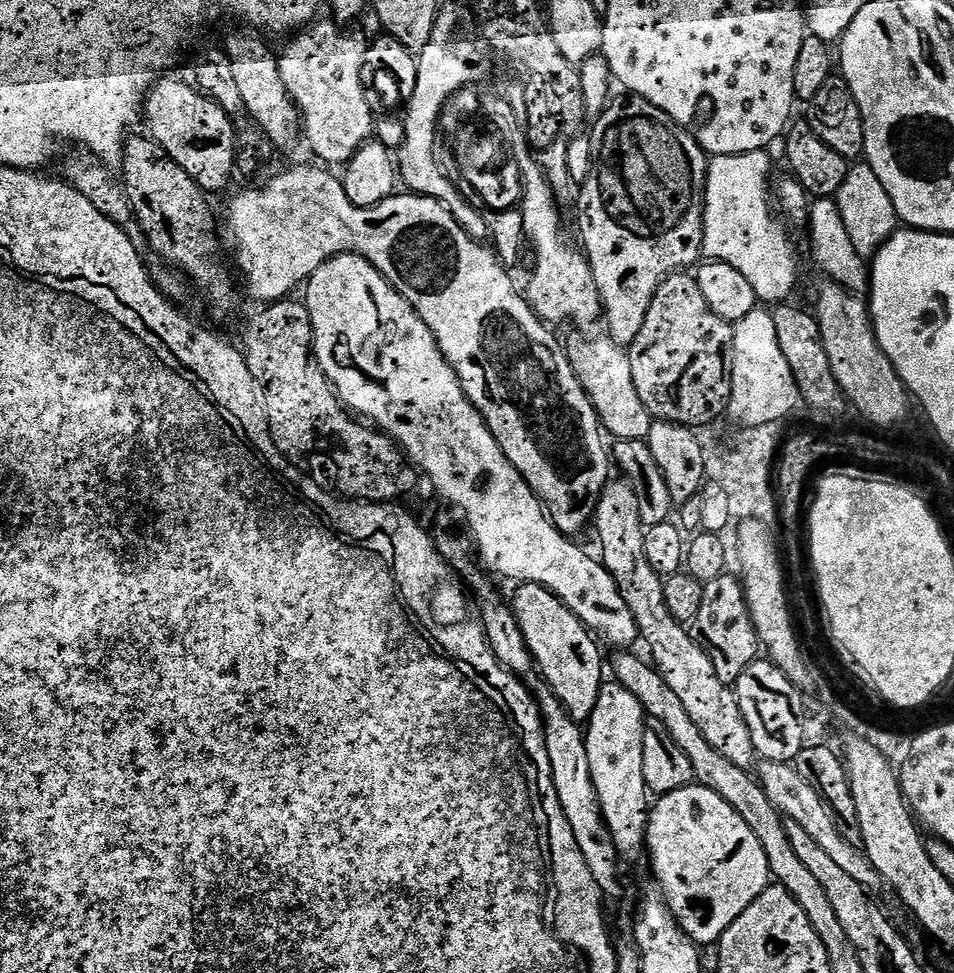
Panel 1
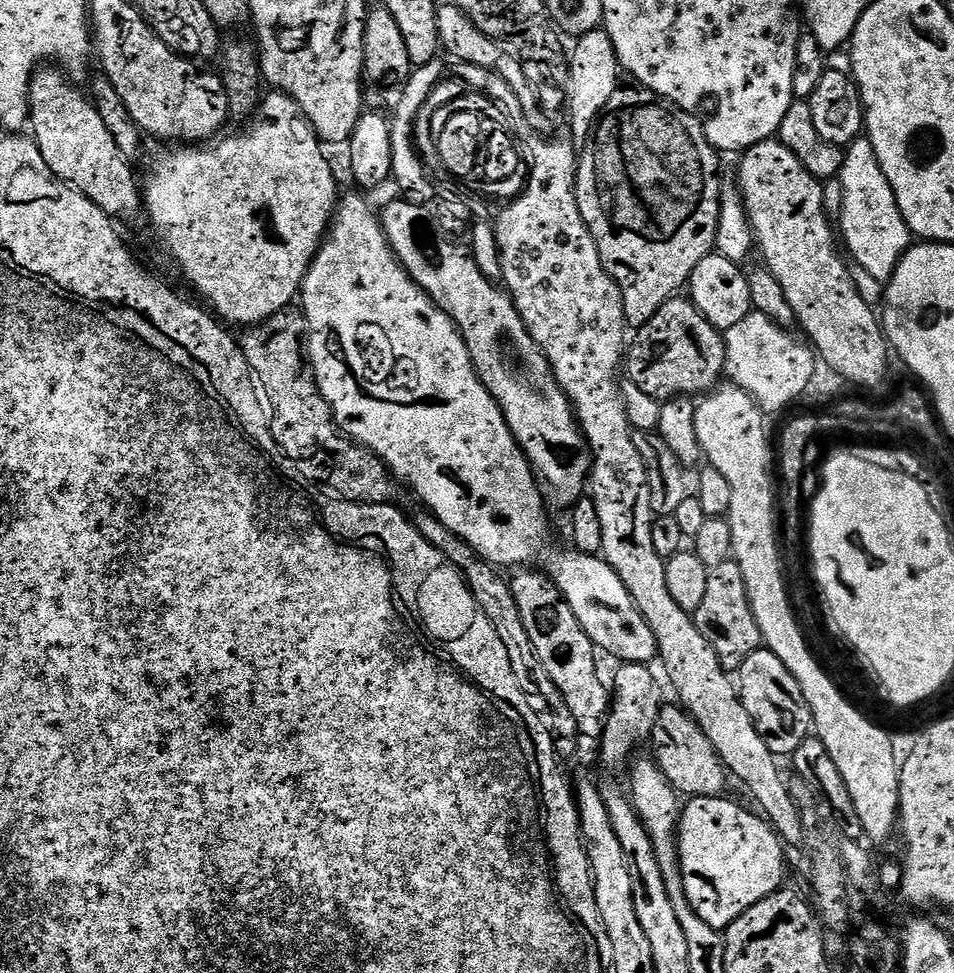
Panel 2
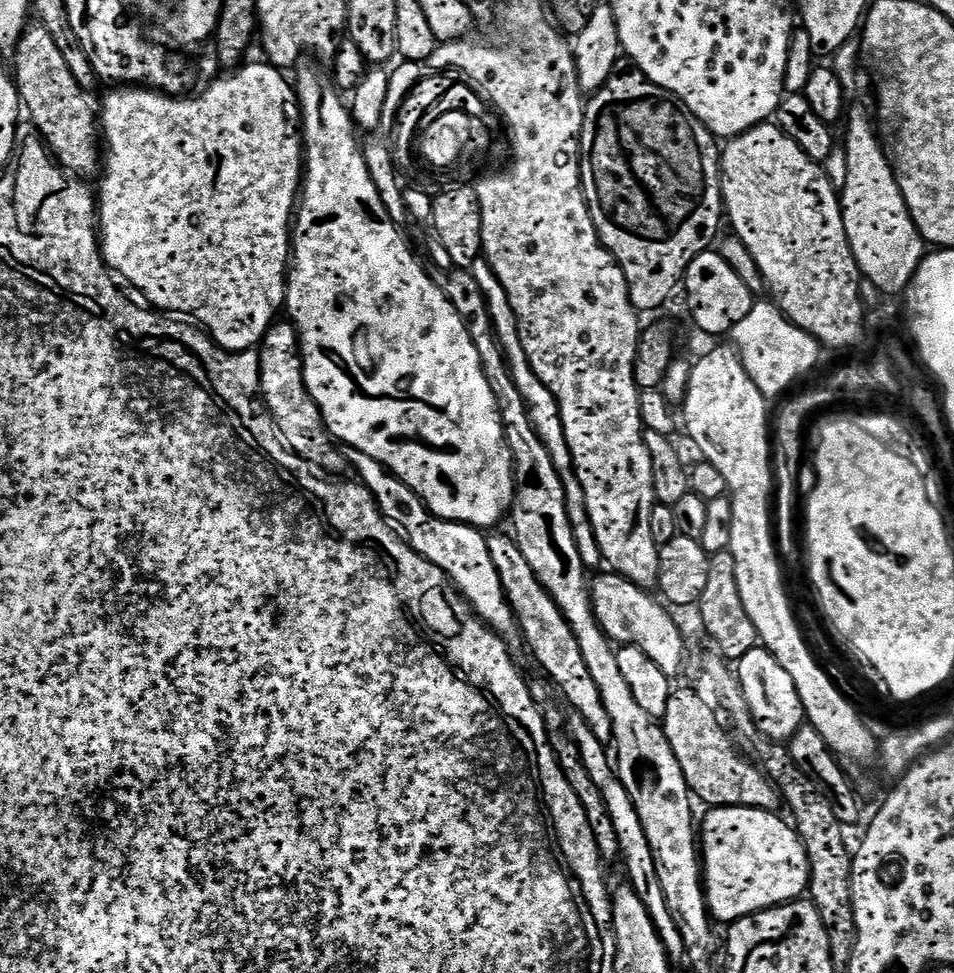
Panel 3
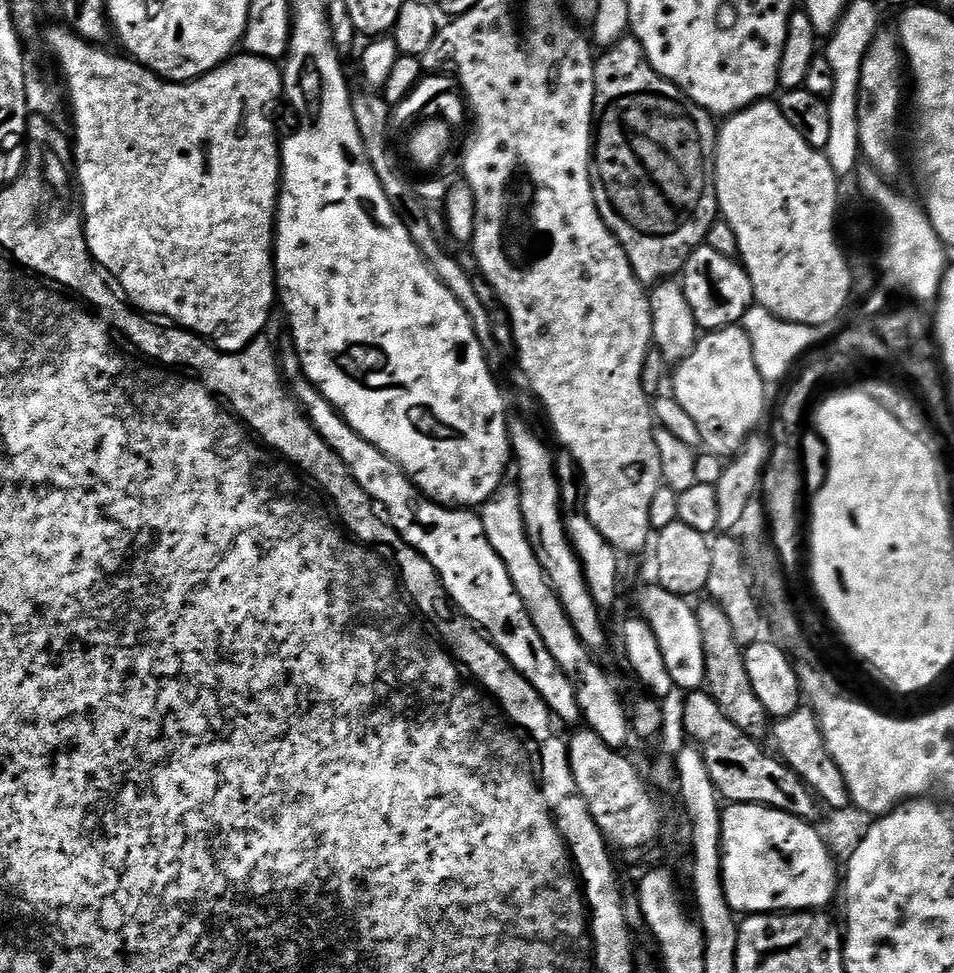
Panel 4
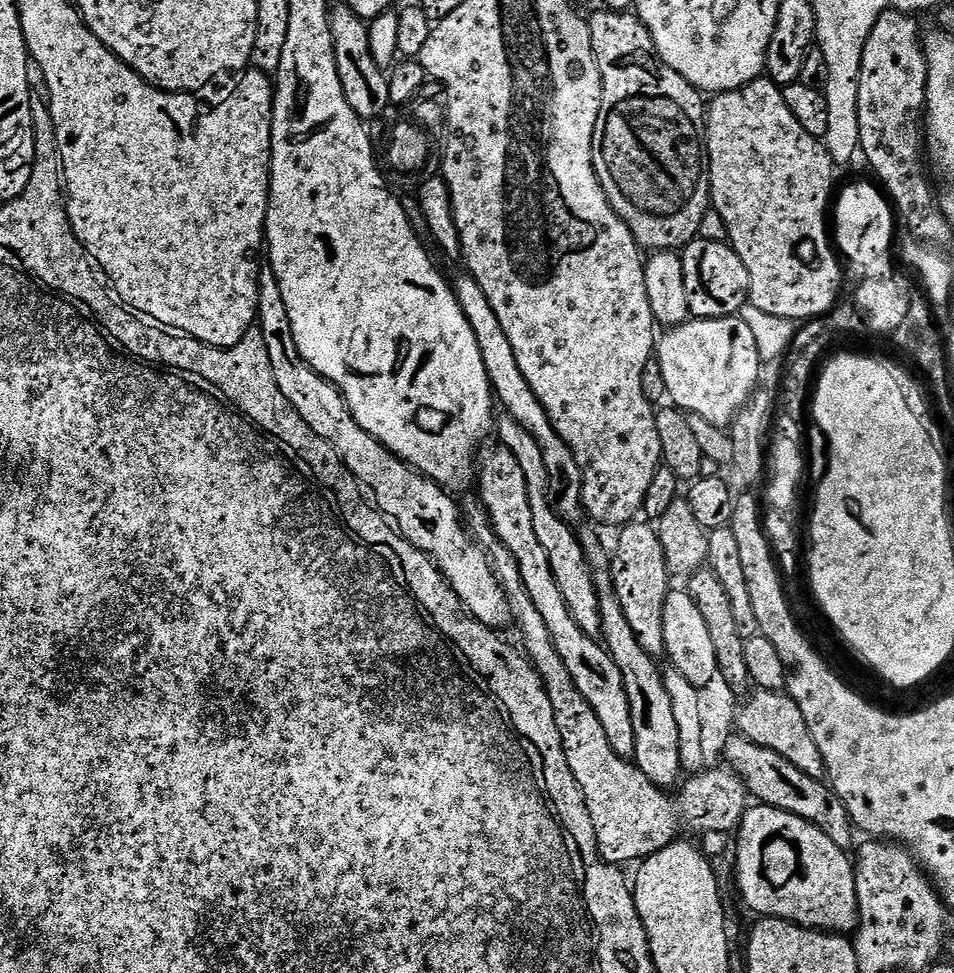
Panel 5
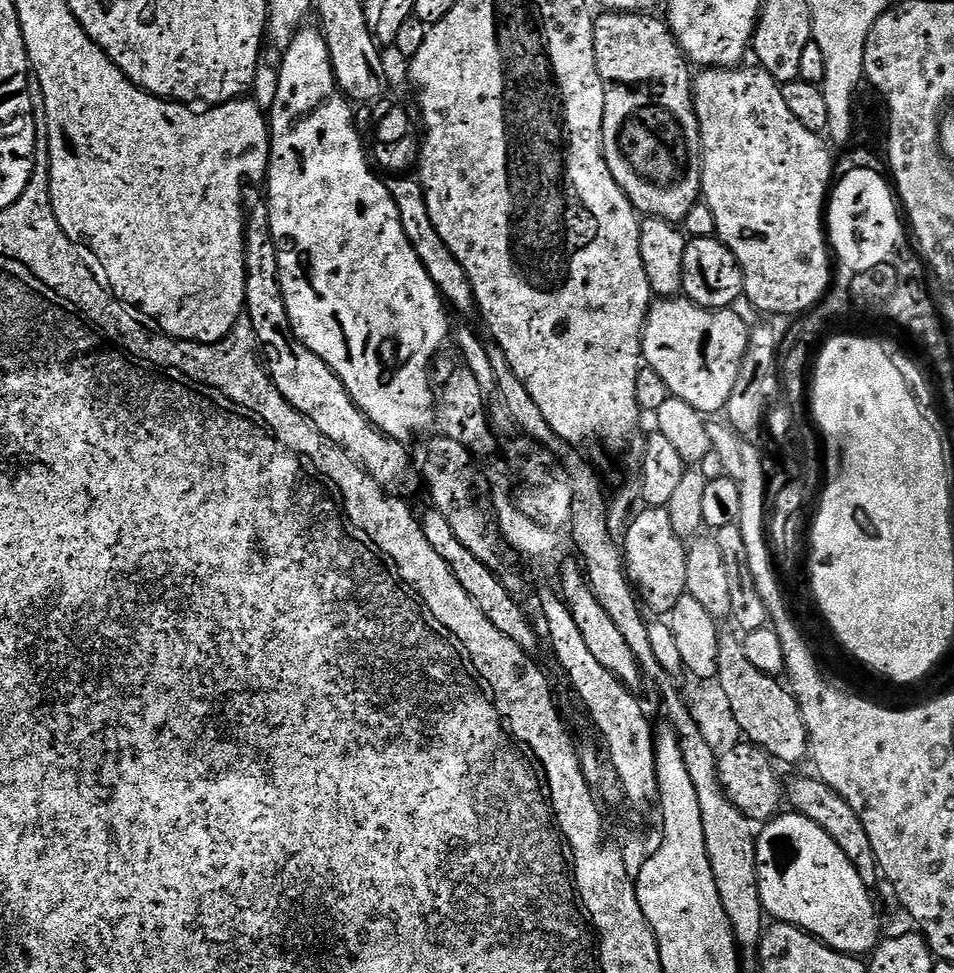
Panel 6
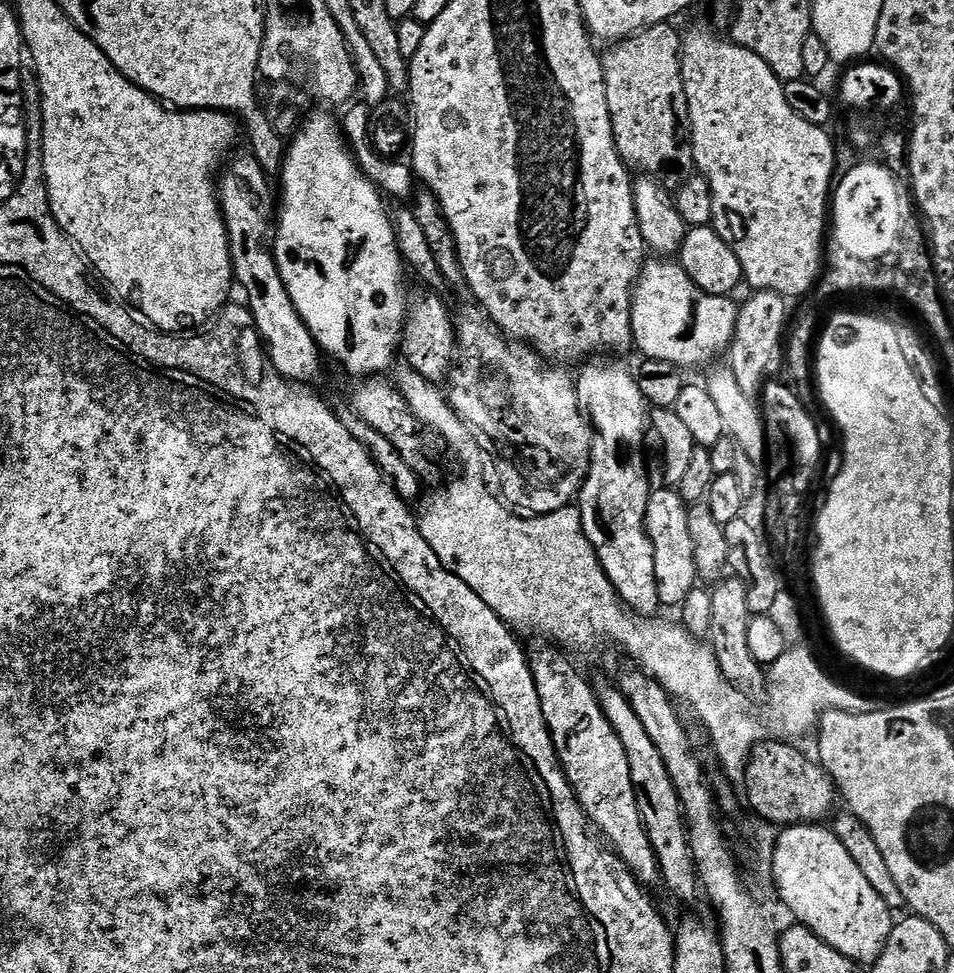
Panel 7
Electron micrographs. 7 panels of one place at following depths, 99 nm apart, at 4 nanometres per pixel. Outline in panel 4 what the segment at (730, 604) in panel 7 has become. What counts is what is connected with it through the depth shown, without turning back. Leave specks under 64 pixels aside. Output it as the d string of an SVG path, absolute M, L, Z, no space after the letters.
M801 706L794 714L779 717L771 725L770 740L776 743L775 751L779 759L783 760L823 803L825 800L829 809L842 808L850 804L842 770L838 770L838 762L834 762L824 742L824 735L820 730L820 723L816 720L815 712Z

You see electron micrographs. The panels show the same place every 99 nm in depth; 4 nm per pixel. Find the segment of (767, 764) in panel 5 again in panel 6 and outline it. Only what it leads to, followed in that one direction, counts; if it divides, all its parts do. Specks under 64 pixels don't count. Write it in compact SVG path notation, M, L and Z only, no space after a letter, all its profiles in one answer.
M809 774L800 776L792 785L790 783L787 785L786 800L801 816L810 818L810 822L822 826L822 830L826 830L826 834L830 834L830 838L838 842L838 846L844 851L846 858L850 858L854 870L858 870L865 884L875 885L876 876L878 880L878 865L874 846L870 846L870 834L866 834L866 826L862 826L858 814L854 814L850 802L846 802L842 794L838 794L829 784L815 775Z

